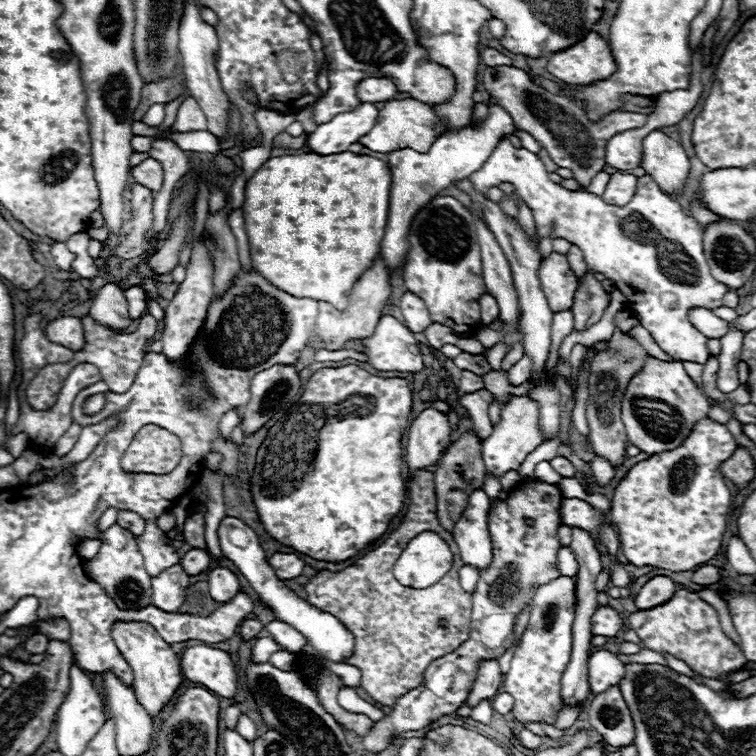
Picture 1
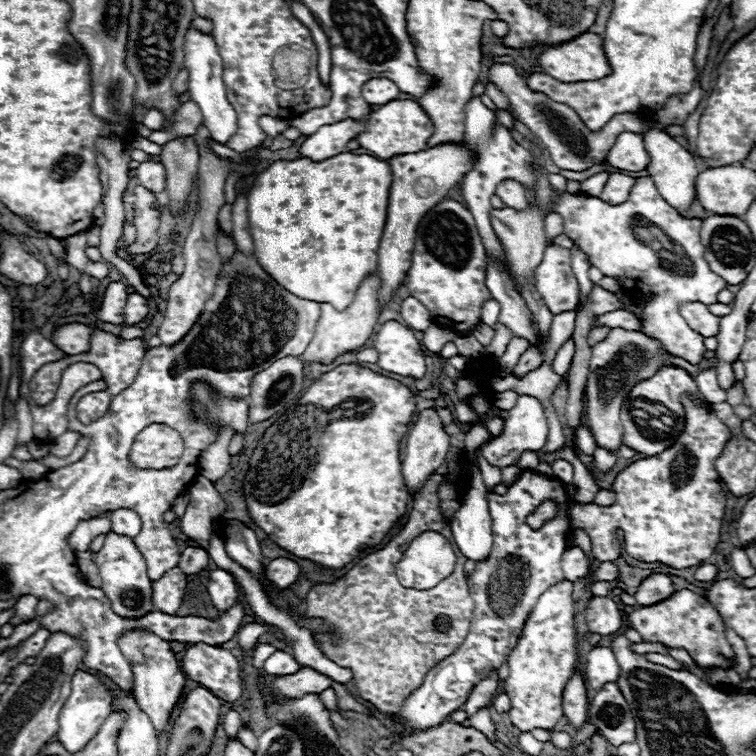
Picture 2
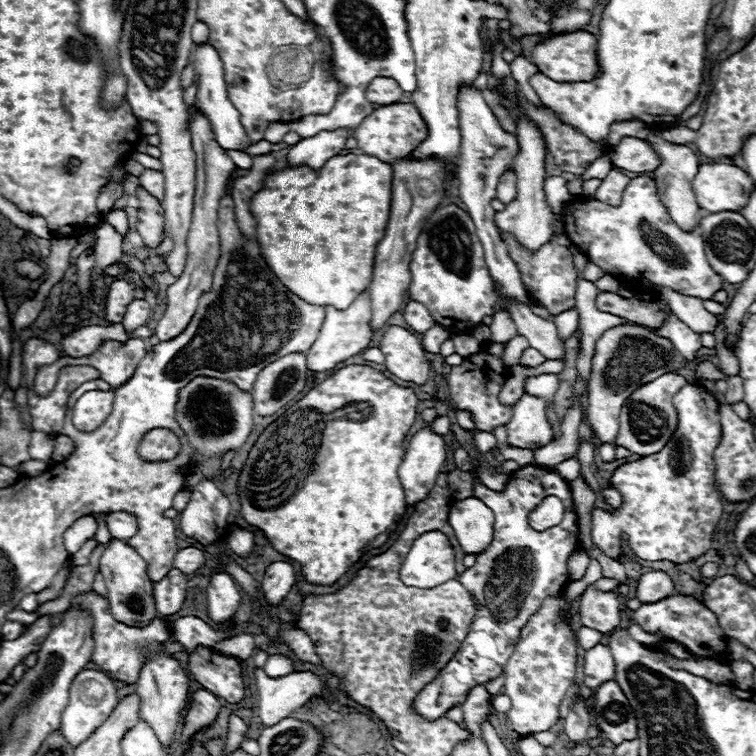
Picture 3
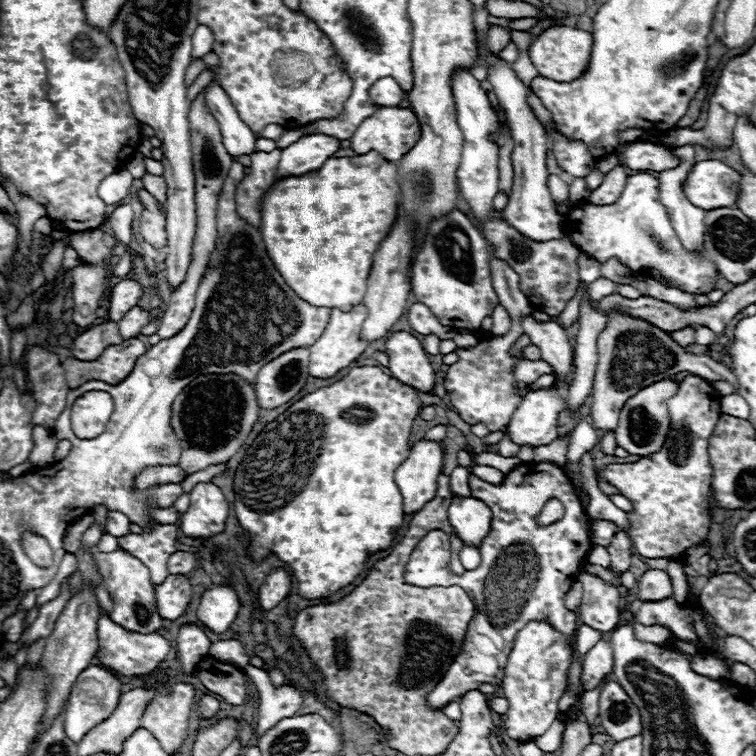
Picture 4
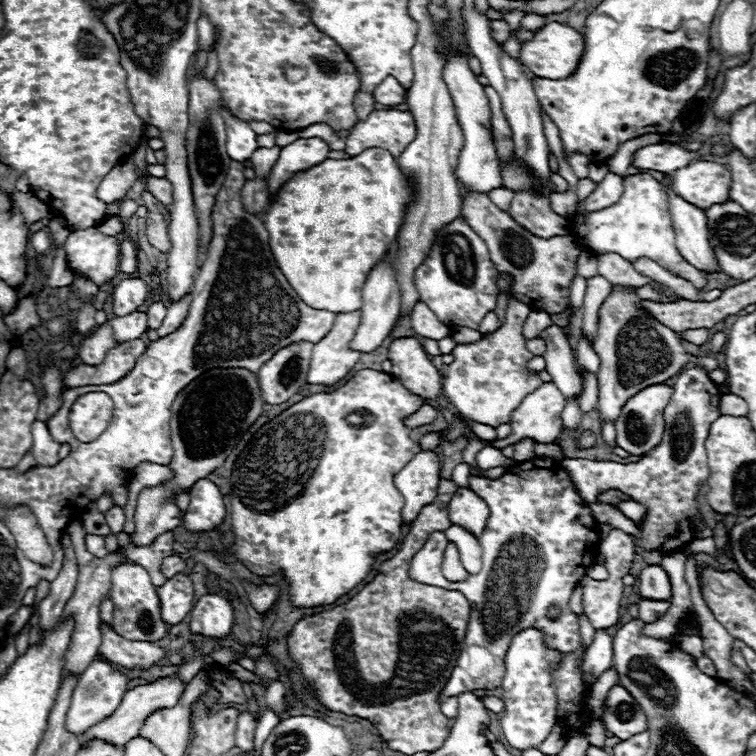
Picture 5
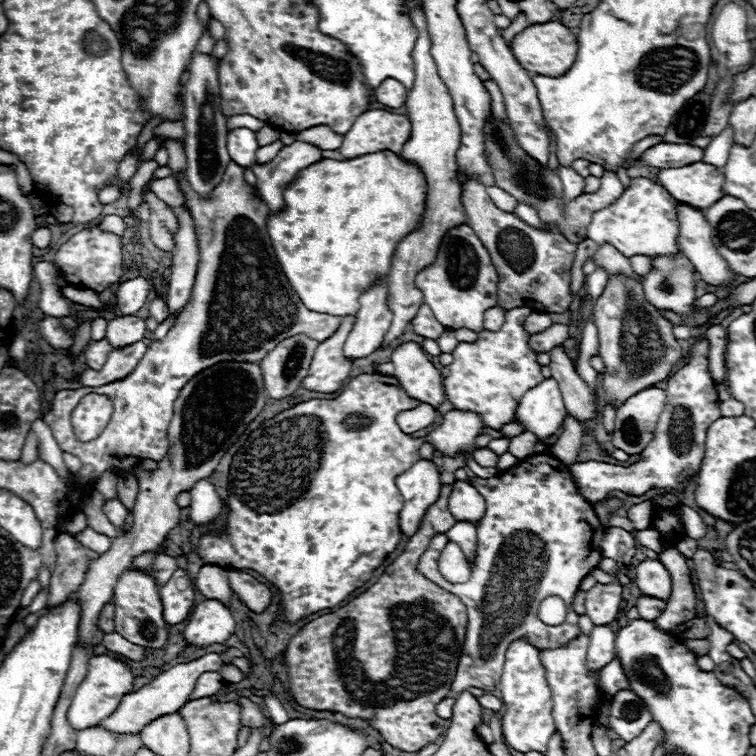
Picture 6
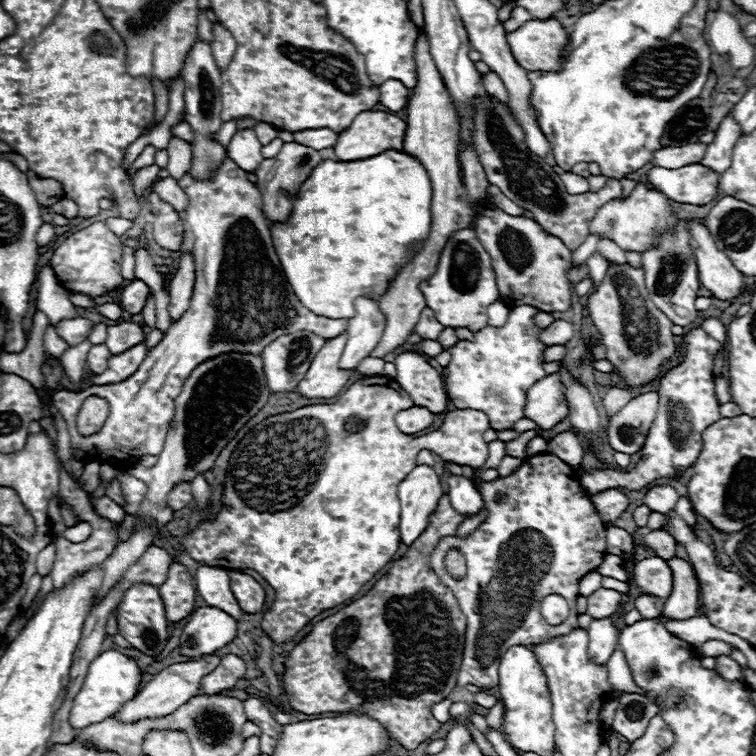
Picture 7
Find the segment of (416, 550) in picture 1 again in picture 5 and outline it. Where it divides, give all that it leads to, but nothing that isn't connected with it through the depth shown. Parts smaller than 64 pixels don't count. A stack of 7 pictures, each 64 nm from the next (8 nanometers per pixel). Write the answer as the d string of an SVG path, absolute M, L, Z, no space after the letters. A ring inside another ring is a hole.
M524 460L508 468L498 480L470 476L470 490L490 508L486 530L480 536L482 570L468 574L462 582L446 580L440 570L449 543L444 532L432 532L410 562L412 580L440 588L456 588L464 592L472 604L472 620L462 652L440 692L440 700L478 688L498 688L502 684L510 642L524 628L544 628L544 632L548 632L548 644L560 648L560 652L576 650L580 646L578 616L568 608L568 598L594 564L600 542L598 522L592 518L588 504L578 496L568 472L558 460ZM552 604L560 608L556 620L548 618Z

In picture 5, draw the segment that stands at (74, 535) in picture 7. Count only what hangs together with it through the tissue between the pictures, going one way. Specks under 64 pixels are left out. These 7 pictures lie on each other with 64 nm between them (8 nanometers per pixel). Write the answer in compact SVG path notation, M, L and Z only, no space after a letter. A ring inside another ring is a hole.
M86 536L86 546L88 546L88 552L94 554L96 558L104 558L108 554L106 548L104 548L102 536Z

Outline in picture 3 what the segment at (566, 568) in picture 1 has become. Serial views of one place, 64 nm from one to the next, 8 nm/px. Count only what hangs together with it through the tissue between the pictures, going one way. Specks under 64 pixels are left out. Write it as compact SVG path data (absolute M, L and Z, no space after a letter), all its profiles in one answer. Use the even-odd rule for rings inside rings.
M578 550L578 552L574 552L570 558L568 558L568 574L570 574L570 580L580 580L582 576L584 576L584 572L586 572L586 568L588 568L588 554L586 552L582 552L582 550Z

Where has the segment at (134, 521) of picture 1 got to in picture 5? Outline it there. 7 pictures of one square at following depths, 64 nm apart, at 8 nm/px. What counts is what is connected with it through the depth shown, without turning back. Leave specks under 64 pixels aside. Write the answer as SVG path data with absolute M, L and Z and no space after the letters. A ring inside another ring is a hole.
M112 506L112 508L106 512L106 522L108 522L112 534L120 534L122 528L124 528L124 522L126 522L126 514L124 514L124 510Z

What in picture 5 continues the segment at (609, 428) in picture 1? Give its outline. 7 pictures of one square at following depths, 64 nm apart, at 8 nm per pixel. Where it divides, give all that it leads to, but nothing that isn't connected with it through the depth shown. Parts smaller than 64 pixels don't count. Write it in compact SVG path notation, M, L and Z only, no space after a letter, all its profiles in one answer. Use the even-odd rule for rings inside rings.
M614 290L598 312L598 334L594 340L594 350L600 356L598 378L598 404L596 410L602 422L614 422L620 416L622 406L636 392L646 386L666 382L668 378L682 372L686 366L702 366L708 374L718 368L714 356L694 356L682 348L682 340L670 328L652 320L646 312L640 312L636 302L640 298L632 292Z

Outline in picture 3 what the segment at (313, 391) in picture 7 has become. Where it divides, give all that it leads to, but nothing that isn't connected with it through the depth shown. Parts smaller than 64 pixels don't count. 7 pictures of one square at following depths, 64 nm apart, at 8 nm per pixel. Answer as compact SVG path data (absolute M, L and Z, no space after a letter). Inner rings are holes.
M364 290L346 310L336 310L332 306L326 306L326 316L320 326L318 338L314 340L312 348L306 352L308 368L316 370L316 372L332 370L338 362L366 350L370 344L370 338L372 338L370 320L372 320L372 302L370 302L368 290Z

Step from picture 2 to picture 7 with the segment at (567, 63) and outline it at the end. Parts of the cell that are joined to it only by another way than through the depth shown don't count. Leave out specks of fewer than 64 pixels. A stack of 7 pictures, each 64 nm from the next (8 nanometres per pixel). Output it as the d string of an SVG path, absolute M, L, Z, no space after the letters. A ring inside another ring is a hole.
M554 18L530 20L508 36L510 52L528 72L558 72L564 66L568 32Z

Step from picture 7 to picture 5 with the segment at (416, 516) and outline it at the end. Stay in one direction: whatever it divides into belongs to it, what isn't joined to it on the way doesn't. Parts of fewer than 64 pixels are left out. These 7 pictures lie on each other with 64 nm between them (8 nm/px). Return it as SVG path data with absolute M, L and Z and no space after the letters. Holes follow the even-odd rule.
M420 450L414 458L394 476L394 484L404 496L402 520L412 524L418 512L436 498L440 480L440 460L432 450Z

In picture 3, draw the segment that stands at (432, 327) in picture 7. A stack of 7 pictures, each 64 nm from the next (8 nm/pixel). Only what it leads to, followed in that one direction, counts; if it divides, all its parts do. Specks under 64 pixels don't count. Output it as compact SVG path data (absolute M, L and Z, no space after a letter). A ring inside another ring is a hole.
M408 300L404 306L404 320L408 322L408 326L416 332L426 332L432 326L436 326L434 318L430 316L430 312L424 308L424 304L416 302L416 300Z

